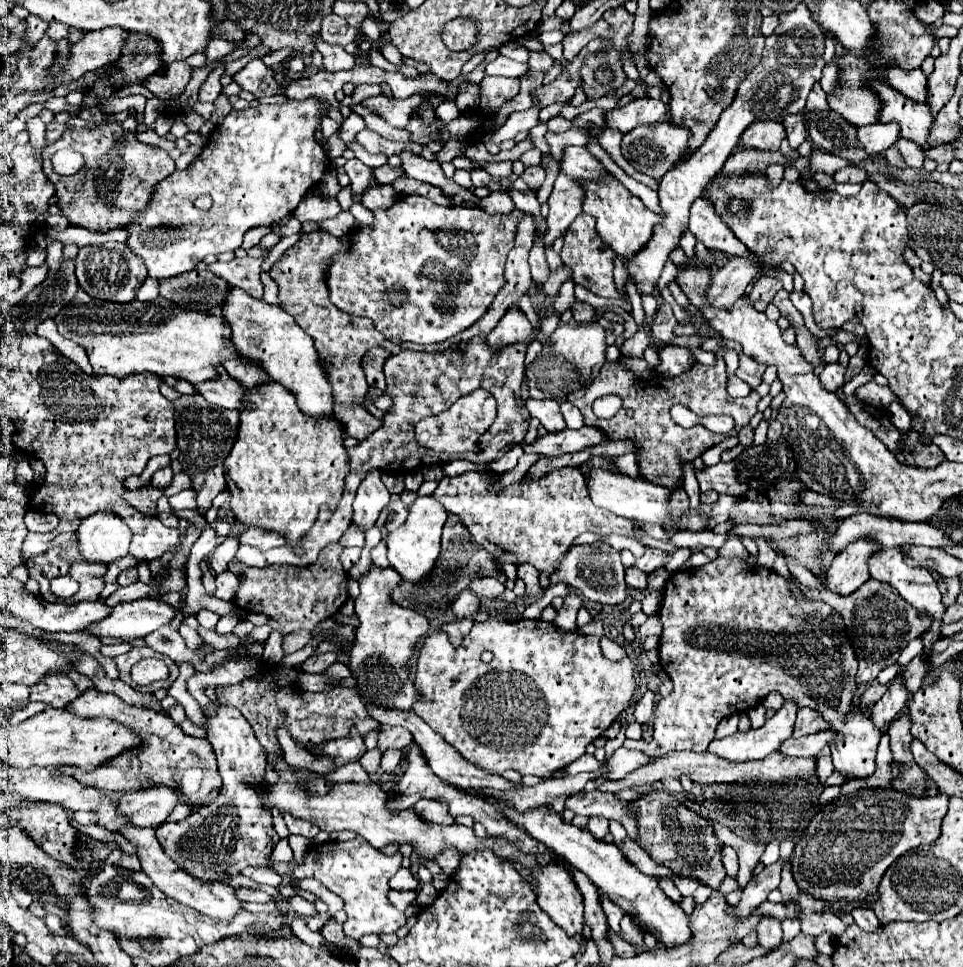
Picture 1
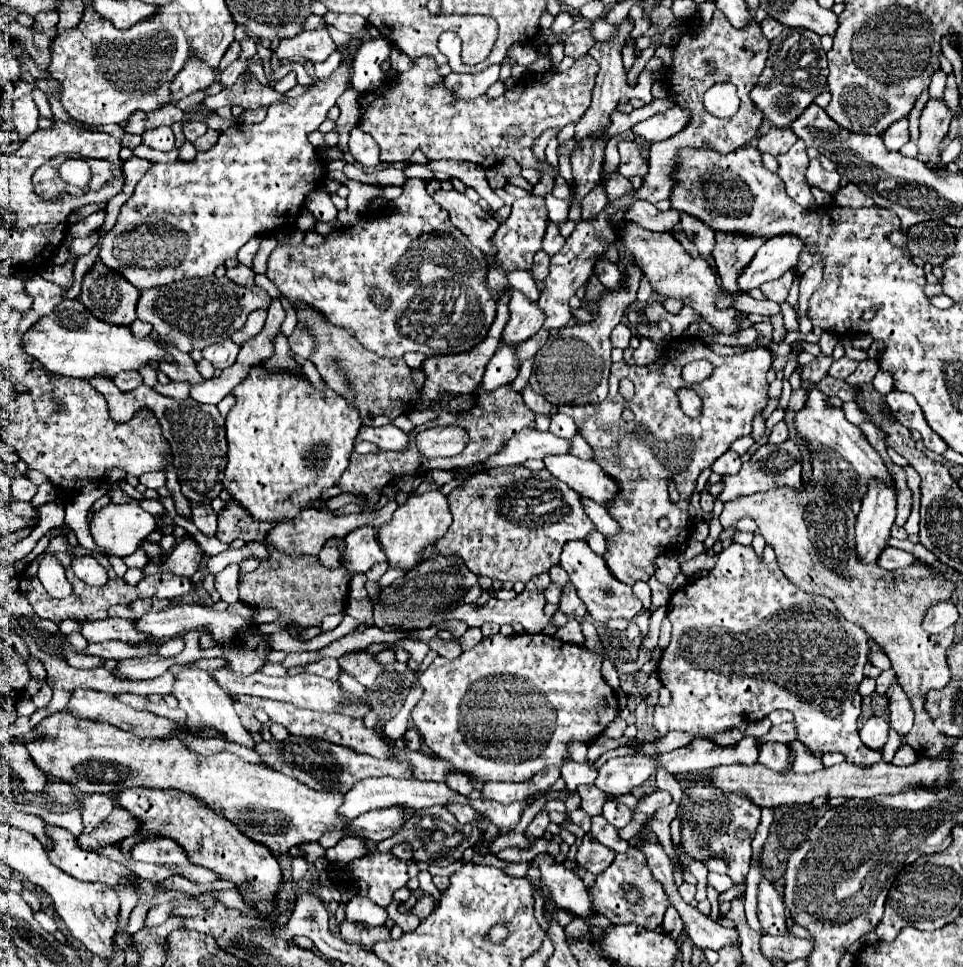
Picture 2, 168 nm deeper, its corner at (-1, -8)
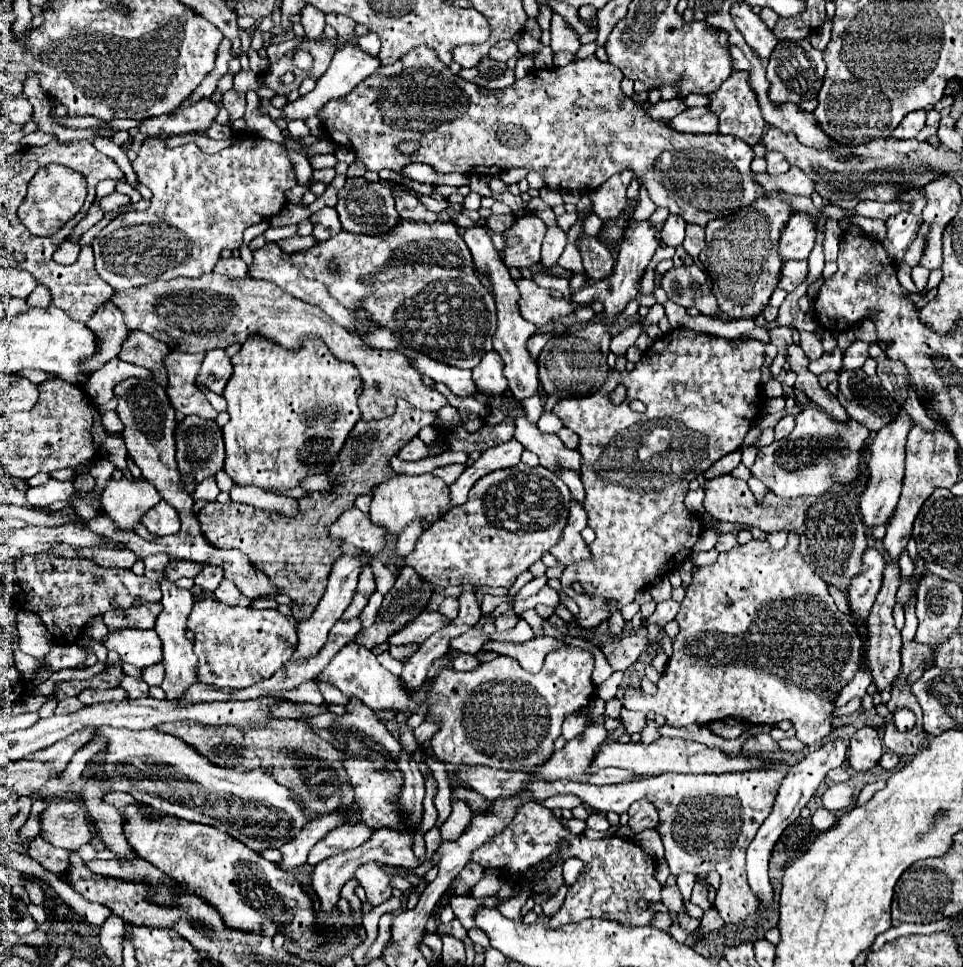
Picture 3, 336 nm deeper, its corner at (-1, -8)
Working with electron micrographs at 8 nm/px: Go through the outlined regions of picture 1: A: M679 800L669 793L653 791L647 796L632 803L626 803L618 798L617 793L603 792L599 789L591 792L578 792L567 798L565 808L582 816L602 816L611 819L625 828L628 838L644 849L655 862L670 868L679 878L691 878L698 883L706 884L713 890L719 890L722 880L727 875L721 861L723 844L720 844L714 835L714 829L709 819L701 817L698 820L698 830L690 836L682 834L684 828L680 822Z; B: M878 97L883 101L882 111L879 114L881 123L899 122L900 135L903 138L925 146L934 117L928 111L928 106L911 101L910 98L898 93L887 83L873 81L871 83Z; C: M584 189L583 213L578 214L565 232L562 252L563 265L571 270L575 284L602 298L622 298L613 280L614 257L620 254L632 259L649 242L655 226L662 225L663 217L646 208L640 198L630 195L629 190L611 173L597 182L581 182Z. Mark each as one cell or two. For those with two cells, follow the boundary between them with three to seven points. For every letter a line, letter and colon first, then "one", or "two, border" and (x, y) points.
A: two, border (629, 803), (628, 807), (632, 811), (634, 822), (637, 825), (638, 840)
B: one
C: two, border (583, 213), (588, 213), (594, 219), (594, 228), (598, 236), (616, 254)

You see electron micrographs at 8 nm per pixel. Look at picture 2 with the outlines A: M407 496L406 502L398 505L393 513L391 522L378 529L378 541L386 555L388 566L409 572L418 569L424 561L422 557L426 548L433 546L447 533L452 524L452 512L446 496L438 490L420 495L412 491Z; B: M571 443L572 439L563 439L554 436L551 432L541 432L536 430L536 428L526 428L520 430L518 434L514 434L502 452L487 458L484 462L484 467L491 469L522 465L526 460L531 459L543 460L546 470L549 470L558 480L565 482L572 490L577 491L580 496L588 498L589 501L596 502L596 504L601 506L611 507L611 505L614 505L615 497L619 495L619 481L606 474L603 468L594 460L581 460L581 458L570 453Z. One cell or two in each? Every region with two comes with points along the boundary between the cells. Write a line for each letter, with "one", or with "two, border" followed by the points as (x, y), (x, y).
A: one
B: two, border (570, 453), (547, 456), (543, 460)

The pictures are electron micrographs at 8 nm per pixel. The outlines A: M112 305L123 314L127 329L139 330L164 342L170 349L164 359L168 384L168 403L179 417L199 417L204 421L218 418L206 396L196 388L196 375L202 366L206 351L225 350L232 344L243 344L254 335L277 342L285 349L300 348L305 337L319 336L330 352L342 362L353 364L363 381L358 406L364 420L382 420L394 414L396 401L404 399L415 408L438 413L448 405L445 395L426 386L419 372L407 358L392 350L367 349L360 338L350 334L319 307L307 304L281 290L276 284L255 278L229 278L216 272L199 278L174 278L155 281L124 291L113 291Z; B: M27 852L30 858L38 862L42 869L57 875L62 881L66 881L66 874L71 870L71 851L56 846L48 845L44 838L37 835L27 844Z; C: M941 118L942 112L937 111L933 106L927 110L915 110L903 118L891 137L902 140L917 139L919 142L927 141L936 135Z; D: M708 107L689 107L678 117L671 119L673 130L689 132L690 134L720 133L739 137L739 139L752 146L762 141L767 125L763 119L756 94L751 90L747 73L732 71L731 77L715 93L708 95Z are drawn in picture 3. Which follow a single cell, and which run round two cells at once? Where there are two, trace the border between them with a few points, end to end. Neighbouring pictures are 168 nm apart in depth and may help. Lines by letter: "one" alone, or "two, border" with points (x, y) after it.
A: two, border (170, 351), (172, 349), (179, 349), (190, 353), (205, 352)
B: one
C: two, border (926, 110), (926, 119), (923, 127), (916, 134), (915, 138)
D: two, border (707, 108), (718, 118), (720, 132)

